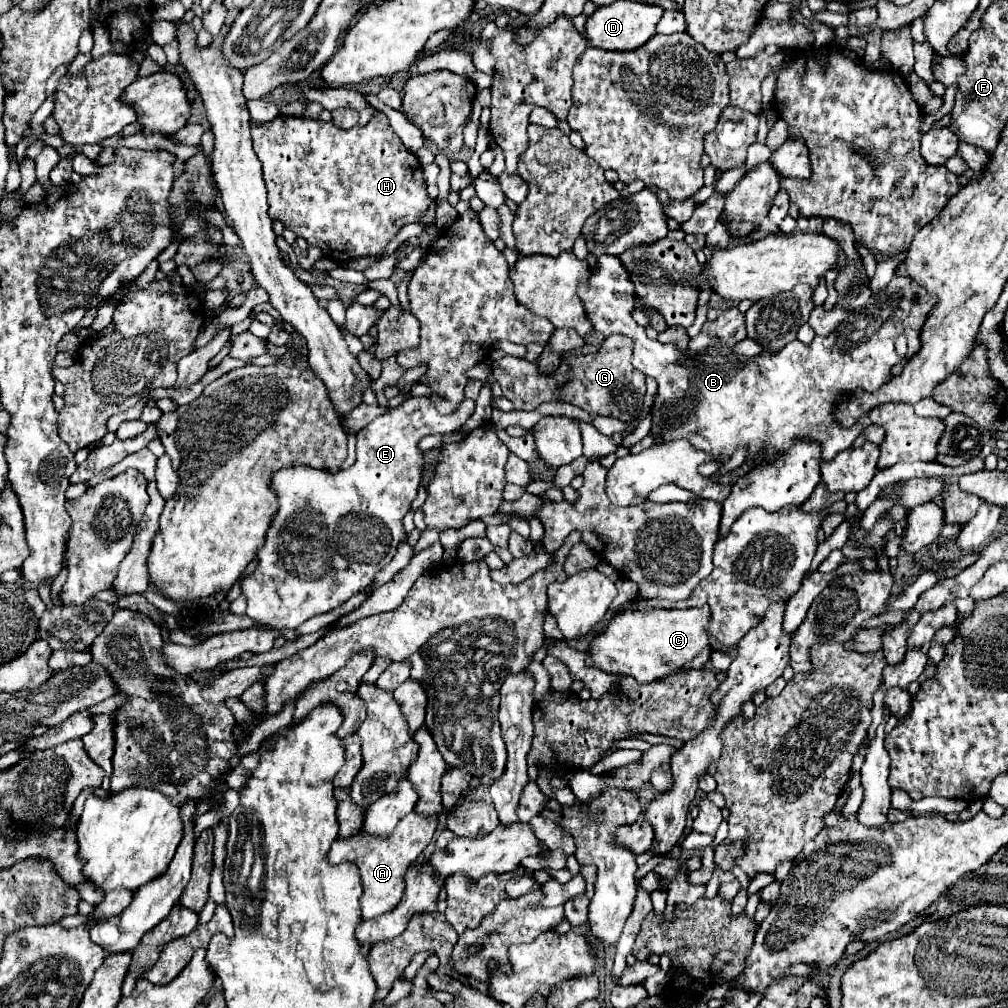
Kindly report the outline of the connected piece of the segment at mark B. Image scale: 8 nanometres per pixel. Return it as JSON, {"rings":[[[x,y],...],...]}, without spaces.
{"rings":[[[603,255],[597,259],[599,269],[589,281],[579,285],[579,297],[585,305],[587,317],[593,327],[601,331],[605,337],[611,333],[623,333],[635,341],[633,349],[633,367],[643,371],[647,377],[653,377],[659,385],[657,397],[651,413],[651,435],[655,439],[673,441],[687,439],[699,451],[713,455],[713,461],[723,467],[729,463],[731,455],[739,449],[747,449],[745,463],[755,467],[767,461],[777,461],[795,439],[807,439],[821,445],[821,457],[825,461],[833,459],[837,453],[851,447],[851,443],[863,433],[863,429],[871,423],[867,415],[863,415],[853,427],[845,429],[833,421],[831,405],[843,391],[853,391],[863,387],[867,391],[879,389],[889,379],[889,369],[897,363],[907,363],[915,351],[919,351],[919,331],[929,309],[935,305],[935,299],[923,293],[921,287],[913,285],[905,277],[893,277],[891,283],[879,293],[871,295],[871,301],[863,309],[851,311],[851,315],[833,331],[833,337],[815,337],[811,345],[803,345],[801,341],[791,341],[777,355],[759,353],[759,357],[745,359],[741,355],[699,355],[691,349],[675,349],[675,345],[663,345],[645,335],[645,329],[639,327],[633,317],[633,293],[631,281],[627,281],[627,269],[623,269],[623,261],[617,255]]]}

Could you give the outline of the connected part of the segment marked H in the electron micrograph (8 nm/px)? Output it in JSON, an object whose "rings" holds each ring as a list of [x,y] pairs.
{"rings":[[[383,113],[373,117],[365,127],[355,125],[347,131],[321,119],[285,115],[277,115],[267,123],[255,123],[251,119],[251,125],[255,153],[263,163],[263,179],[269,191],[269,215],[281,219],[287,229],[307,239],[309,245],[319,247],[327,259],[343,263],[383,253],[399,229],[407,223],[421,221],[433,203],[427,195],[423,169],[417,157],[393,133]]]}

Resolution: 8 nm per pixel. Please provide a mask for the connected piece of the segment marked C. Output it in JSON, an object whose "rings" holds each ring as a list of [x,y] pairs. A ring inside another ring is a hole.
{"rings":[[[625,609],[607,629],[595,637],[591,645],[589,663],[617,675],[635,677],[639,683],[651,683],[659,677],[669,677],[679,669],[703,669],[711,659],[713,647],[709,643],[707,625],[711,609]]]}

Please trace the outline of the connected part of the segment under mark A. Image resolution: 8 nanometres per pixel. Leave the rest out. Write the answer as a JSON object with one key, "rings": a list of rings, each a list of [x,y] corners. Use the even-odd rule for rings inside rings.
{"rings":[[[409,813],[399,821],[393,835],[389,835],[387,839],[373,839],[373,837],[365,837],[363,833],[357,833],[355,837],[339,839],[337,843],[333,843],[333,847],[327,853],[331,865],[349,861],[359,867],[361,885],[363,885],[363,897],[361,897],[363,921],[383,915],[399,903],[403,895],[403,875],[411,867],[411,861],[415,861],[421,855],[421,851],[429,845],[435,829],[437,829],[437,817],[421,817],[417,813]]]}

